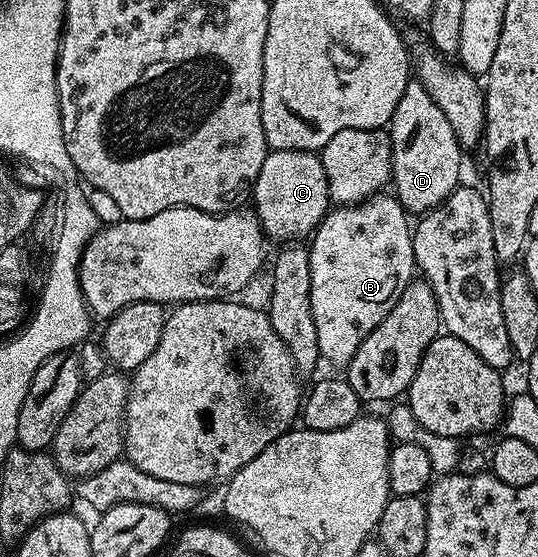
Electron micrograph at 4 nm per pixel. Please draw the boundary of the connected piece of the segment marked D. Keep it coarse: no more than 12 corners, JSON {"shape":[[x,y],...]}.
{"shape":[[410,81],[392,122],[391,186],[409,213],[461,186],[446,113]]}

